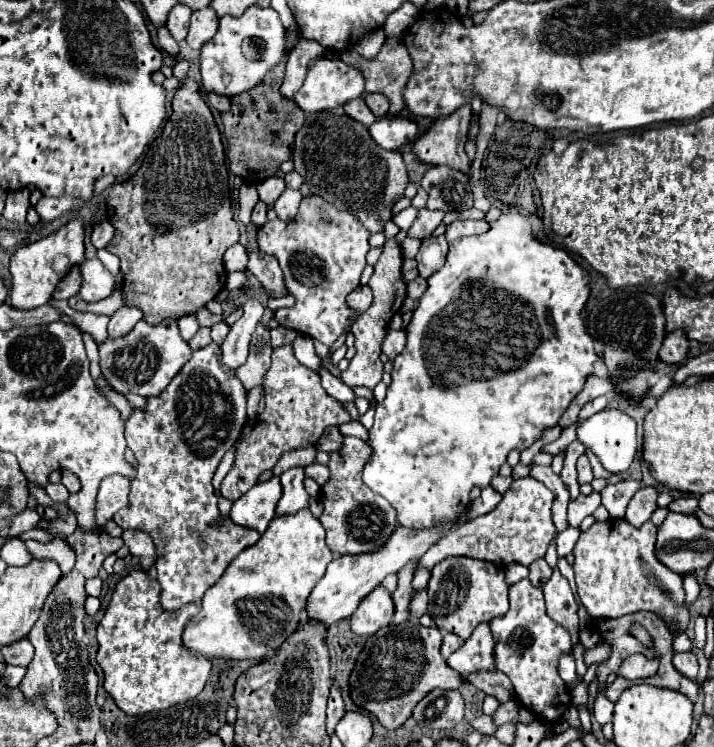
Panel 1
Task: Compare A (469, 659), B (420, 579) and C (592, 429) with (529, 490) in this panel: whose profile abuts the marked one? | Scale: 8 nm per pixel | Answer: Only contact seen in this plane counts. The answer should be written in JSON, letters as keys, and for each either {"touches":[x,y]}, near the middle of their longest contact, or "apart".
{"A":"apart","B":{"touches":[423,568]},"C":"apart"}

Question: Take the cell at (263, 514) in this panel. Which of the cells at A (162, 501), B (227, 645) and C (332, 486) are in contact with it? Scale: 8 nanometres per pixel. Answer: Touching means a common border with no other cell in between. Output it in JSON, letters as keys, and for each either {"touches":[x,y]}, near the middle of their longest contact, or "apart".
{"A":{"touches":[244,526]},"B":{"touches":[268,525]},"C":"apart"}

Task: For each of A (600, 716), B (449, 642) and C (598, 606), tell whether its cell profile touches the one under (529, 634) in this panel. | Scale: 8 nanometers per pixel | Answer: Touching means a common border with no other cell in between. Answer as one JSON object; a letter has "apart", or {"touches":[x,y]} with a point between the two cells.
{"A":"apart","B":"apart","C":"apart"}

